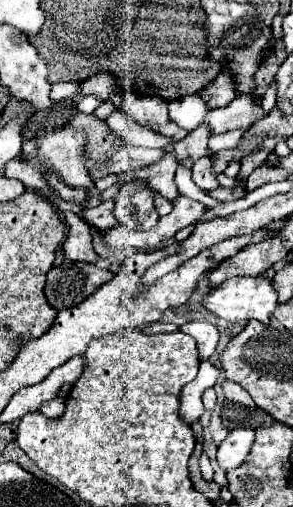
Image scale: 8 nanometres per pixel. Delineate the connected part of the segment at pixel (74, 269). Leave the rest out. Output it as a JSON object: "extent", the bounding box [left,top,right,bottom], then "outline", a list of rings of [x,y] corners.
{"extent":[45,260,113,310],"outline":[[[63,260],[61,266],[47,272],[45,298],[55,310],[65,310],[81,304],[99,286],[109,282],[113,274],[97,264]]]}

